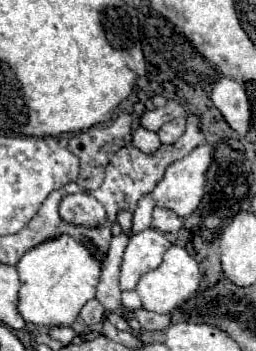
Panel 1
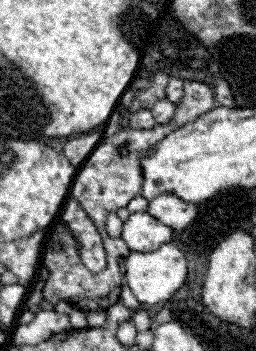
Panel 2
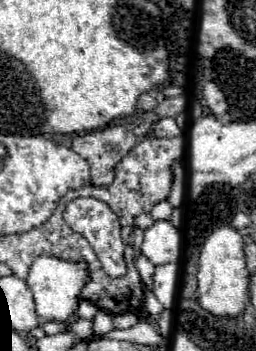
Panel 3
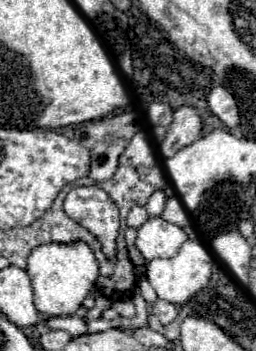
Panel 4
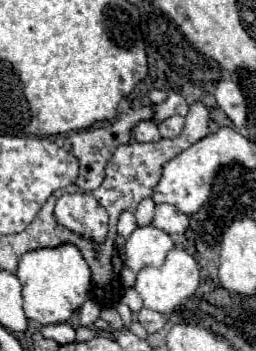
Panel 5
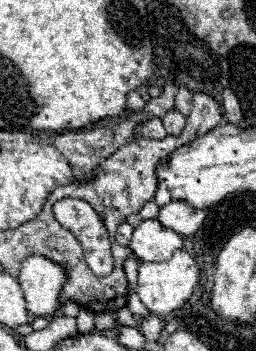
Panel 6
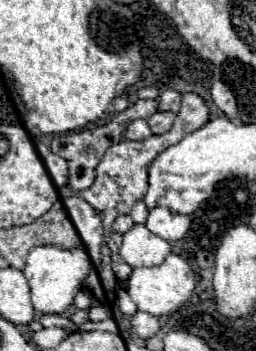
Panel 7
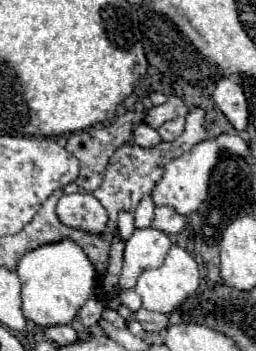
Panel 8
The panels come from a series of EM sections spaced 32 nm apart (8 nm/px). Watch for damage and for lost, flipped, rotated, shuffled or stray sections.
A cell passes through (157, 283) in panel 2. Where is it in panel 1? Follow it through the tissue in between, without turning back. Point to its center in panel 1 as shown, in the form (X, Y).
(163, 290)

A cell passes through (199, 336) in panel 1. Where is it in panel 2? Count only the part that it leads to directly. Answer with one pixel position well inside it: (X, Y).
(174, 344)

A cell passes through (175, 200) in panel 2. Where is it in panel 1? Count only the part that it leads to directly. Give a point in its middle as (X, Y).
(164, 220)

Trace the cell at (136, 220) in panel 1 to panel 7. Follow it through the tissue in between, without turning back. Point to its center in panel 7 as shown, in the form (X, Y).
(139, 215)

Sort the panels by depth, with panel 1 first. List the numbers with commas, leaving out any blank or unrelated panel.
1, 8, 5, 4, 7, 3, 6, 2

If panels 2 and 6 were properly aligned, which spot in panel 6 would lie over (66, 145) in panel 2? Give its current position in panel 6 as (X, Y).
(54, 138)

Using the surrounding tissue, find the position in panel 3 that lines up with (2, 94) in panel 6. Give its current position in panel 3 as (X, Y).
(13, 96)

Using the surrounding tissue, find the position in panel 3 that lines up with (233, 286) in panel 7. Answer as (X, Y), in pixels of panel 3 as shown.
(219, 282)

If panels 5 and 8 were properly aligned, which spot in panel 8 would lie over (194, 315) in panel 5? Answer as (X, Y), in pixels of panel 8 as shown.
(194, 315)

